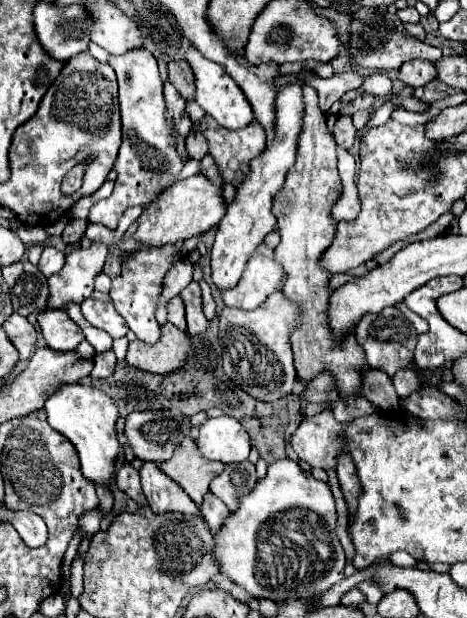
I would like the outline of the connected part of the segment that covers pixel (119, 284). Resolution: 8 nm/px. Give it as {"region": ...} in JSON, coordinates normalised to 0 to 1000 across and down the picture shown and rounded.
{"region":[[[388,388],[383,395],[358,395],[349,401],[298,401],[289,414],[272,414],[272,421],[263,421],[263,437],[255,440],[255,447],[242,450],[238,485],[246,492],[246,502],[268,515],[272,528],[289,537],[289,544],[310,557],[340,553],[345,528],[332,518],[332,502],[336,502],[340,479],[349,469],[353,443],[375,424],[392,417],[388,401],[392,401]]]}

